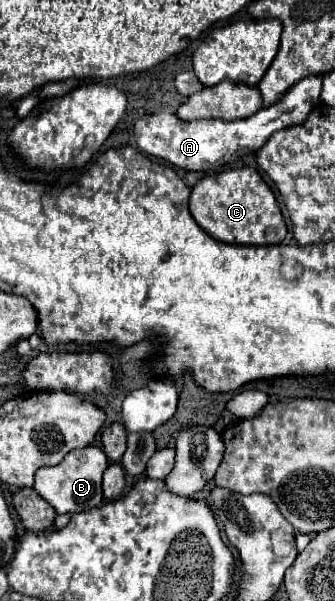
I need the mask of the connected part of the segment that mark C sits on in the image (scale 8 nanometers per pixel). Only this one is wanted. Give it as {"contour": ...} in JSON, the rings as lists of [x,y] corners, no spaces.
{"contour":[[[250,166],[232,168],[200,178],[192,188],[190,214],[204,232],[228,244],[268,246],[280,244],[286,236],[286,224],[272,190],[262,180],[258,170]]]}

